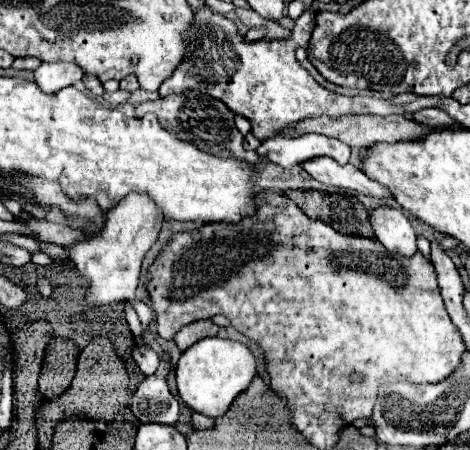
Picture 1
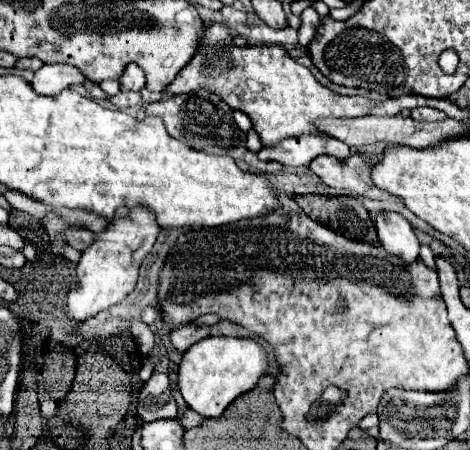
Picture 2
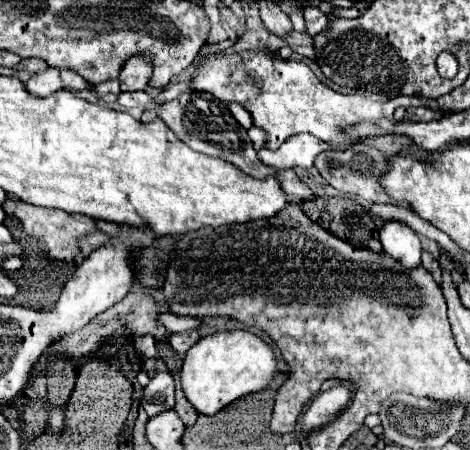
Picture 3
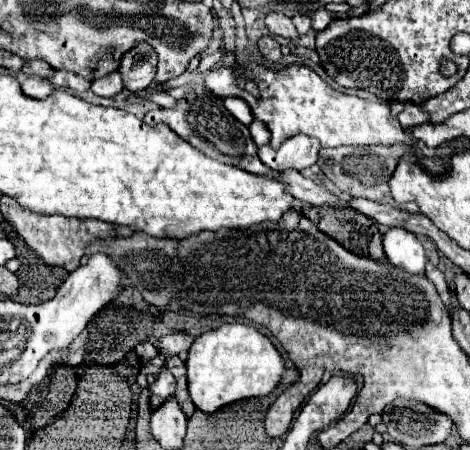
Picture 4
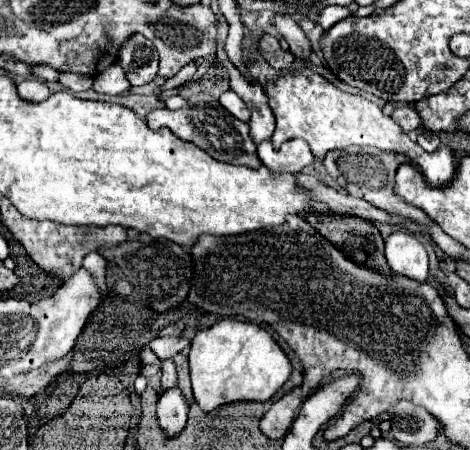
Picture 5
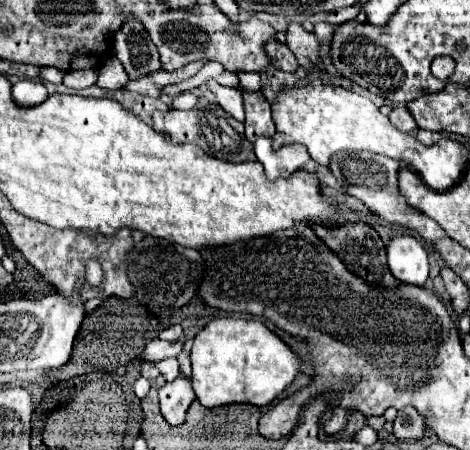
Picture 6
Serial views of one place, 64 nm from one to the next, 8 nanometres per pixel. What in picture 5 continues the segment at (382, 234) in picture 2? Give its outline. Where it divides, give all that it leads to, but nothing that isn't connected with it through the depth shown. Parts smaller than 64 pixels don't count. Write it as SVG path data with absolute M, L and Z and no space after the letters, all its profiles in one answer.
M394 232L386 240L386 260L394 274L426 282L428 254L416 236L408 232Z

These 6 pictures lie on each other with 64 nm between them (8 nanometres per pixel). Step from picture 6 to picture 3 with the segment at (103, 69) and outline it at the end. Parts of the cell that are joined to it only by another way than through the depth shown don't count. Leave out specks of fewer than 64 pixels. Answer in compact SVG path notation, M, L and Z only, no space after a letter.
M114 78L114 80L106 80L106 82L100 82L100 84L94 84L94 92L98 96L120 94L120 81L118 78Z

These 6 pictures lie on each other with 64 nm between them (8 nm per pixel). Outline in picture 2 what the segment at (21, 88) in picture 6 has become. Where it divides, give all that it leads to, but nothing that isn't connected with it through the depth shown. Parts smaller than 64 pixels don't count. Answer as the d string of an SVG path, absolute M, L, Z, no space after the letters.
M44 64L40 70L34 72L34 80L30 82L30 86L36 94L54 96L64 88L84 84L84 80L86 78L76 68L72 68L68 64L54 64L54 66Z

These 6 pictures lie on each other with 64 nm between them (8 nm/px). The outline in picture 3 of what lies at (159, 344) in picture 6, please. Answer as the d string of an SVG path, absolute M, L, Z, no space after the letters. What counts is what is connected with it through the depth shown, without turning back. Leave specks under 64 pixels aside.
M192 330L192 332L182 332L182 334L170 334L168 344L174 352L188 352L188 348L194 346L198 340L200 340L200 334Z

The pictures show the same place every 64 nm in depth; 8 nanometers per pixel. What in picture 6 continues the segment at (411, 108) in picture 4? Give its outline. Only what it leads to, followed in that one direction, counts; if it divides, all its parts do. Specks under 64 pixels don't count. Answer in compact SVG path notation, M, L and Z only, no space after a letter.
M400 106L400 108L394 108L392 112L390 112L390 122L398 128L398 130L402 130L402 132L410 132L410 130L414 130L416 128L416 122L414 122L414 118L412 118L412 114L404 108L404 106Z

